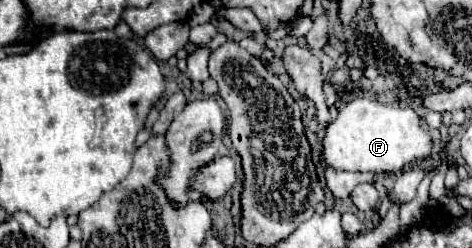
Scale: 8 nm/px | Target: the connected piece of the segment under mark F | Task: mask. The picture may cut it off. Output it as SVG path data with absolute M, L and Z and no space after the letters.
M356 96L350 102L340 104L338 118L326 128L322 142L322 158L334 170L350 172L398 172L404 166L430 158L432 136L424 120L412 108L396 108L380 104L374 98Z

